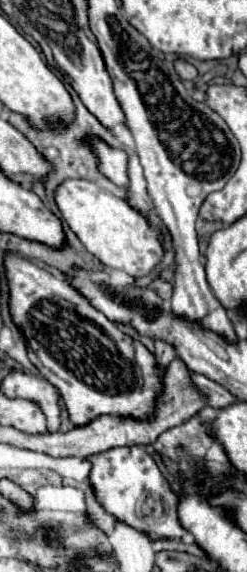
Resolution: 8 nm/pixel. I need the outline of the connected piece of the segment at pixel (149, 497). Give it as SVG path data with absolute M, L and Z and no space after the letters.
M116 447L90 457L90 483L94 485L100 505L118 521L156 537L182 539L188 531L178 521L180 497L172 491L166 477L160 473L156 461L144 447Z

